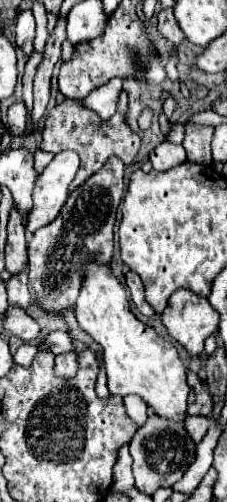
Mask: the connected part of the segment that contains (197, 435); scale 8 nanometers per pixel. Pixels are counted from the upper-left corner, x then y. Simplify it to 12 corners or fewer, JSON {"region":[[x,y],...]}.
{"region":[[187,416],[187,434],[199,444],[211,422],[201,416]]}

